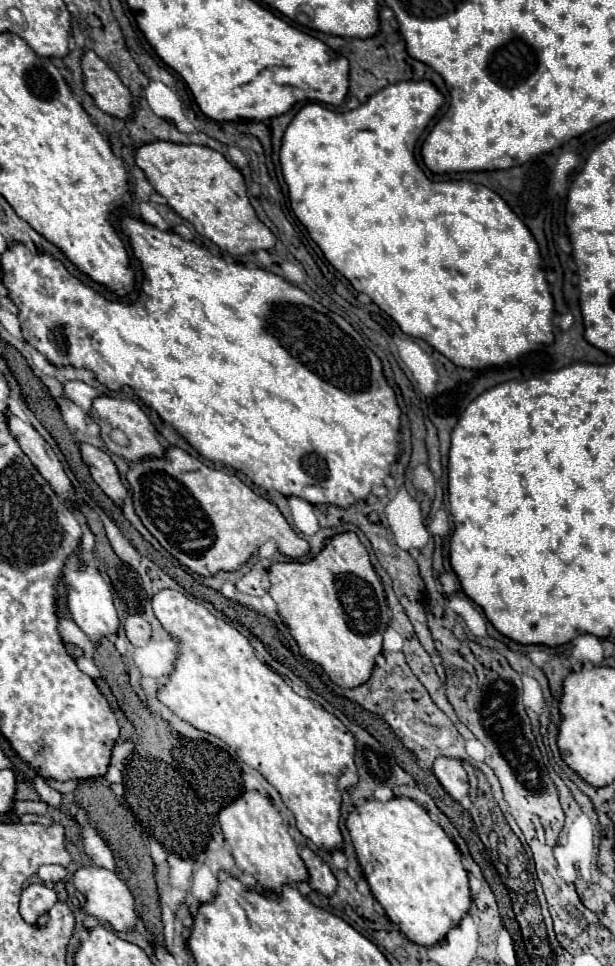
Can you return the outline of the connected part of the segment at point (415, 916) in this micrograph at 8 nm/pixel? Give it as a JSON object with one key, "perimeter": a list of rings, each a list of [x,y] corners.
{"perimeter":[[[393,797],[391,801],[377,801],[369,799],[363,805],[355,807],[347,821],[345,821],[357,861],[361,865],[361,873],[369,883],[373,897],[385,909],[385,915],[391,923],[399,927],[399,931],[413,943],[431,947],[441,941],[451,927],[455,927],[461,917],[471,907],[471,893],[469,893],[469,879],[467,871],[461,865],[459,851],[449,835],[429,817],[429,813],[407,797]]]}

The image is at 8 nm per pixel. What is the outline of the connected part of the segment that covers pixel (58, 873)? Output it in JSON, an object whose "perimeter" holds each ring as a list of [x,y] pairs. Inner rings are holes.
{"perimeter":[[[43,865],[41,869],[39,869],[39,873],[37,873],[43,881],[61,881],[65,875],[67,875],[67,871],[65,871],[65,867],[61,867],[61,865]]]}

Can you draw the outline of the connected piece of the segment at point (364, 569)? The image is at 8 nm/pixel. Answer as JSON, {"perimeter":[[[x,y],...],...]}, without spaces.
{"perimeter":[[[351,531],[333,535],[317,557],[305,563],[299,563],[299,561],[273,563],[267,569],[267,575],[271,581],[269,595],[277,603],[277,611],[283,617],[285,625],[289,627],[291,635],[295,637],[301,655],[313,663],[319,663],[323,671],[339,687],[349,689],[349,687],[357,687],[365,683],[365,679],[369,679],[371,675],[371,669],[375,667],[375,655],[381,653],[383,631],[387,629],[389,617],[387,617],[387,601],[385,601],[383,585],[359,537]]]}

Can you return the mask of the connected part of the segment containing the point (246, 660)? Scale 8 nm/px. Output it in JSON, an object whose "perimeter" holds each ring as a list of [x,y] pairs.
{"perimeter":[[[163,589],[155,593],[151,603],[155,617],[179,643],[173,673],[169,675],[167,683],[157,691],[157,699],[193,727],[223,739],[239,753],[239,757],[247,765],[257,769],[281,793],[285,807],[295,815],[297,829],[307,839],[327,851],[341,849],[343,839],[339,831],[339,777],[347,775],[347,771],[353,769],[355,751],[355,739],[347,731],[347,727],[315,701],[297,695],[283,681],[281,675],[271,671],[255,657],[253,645],[243,633],[239,633],[223,619],[215,617],[205,605],[189,601],[183,593],[173,589]]]}

